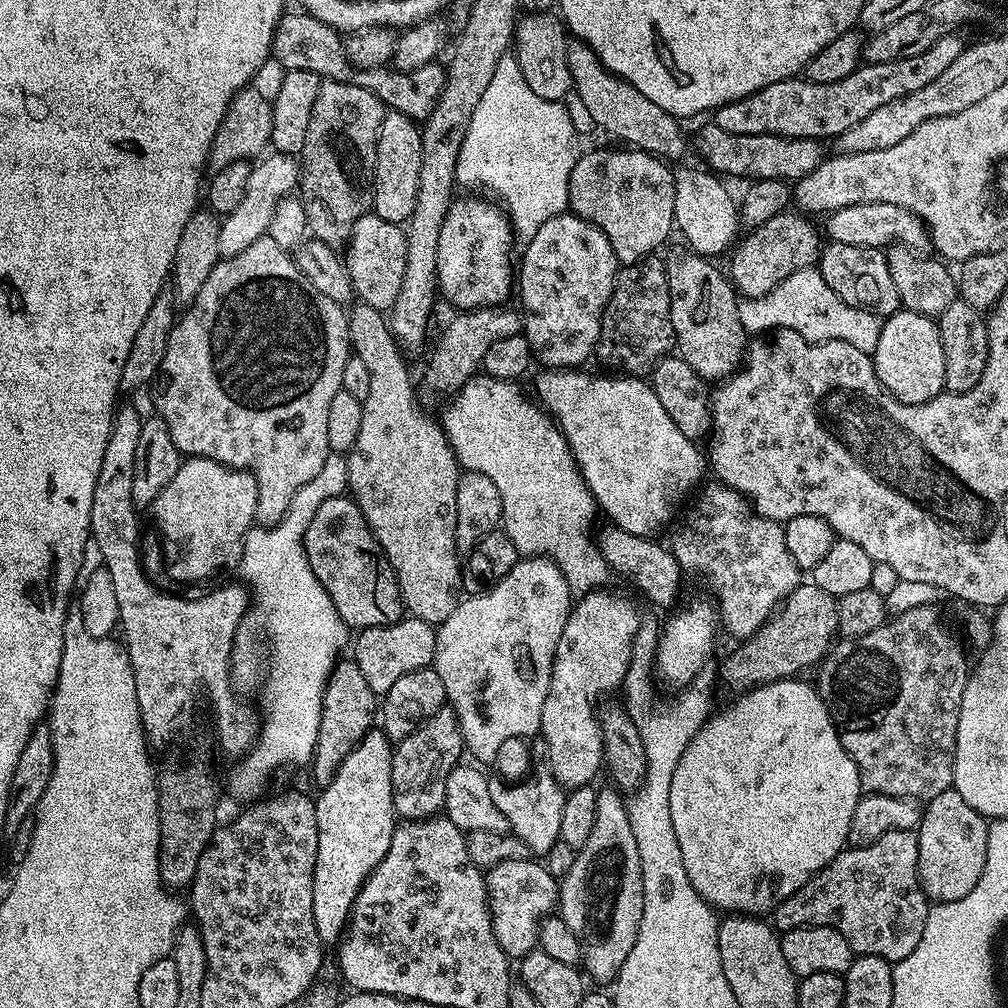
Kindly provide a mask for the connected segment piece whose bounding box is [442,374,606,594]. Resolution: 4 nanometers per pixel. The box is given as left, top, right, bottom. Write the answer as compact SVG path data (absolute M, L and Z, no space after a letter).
M487 374L473 376L453 395L456 397L449 402L442 415L444 433L456 451L461 469L486 474L486 478L498 486L498 494L502 498L502 530L510 542L514 542L521 557L543 556L554 561L573 593L583 594L599 589L603 585L600 583L604 580L606 565L593 539L591 542L584 529L591 524L592 515L597 515L596 499L584 485L576 469L576 460L555 420L543 407L524 400L516 387L515 383L494 380Z

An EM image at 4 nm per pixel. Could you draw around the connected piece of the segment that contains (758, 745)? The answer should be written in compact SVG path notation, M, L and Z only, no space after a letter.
M791 678L785 680L774 681L771 684L761 684L751 691L743 693L726 712L720 713L716 718L709 718L704 721L704 727L697 730L694 738L686 746L686 750L682 750L682 758L678 758L678 770L674 770L674 782L670 782L670 822L674 822L674 835L678 838L678 850L682 850L682 866L686 866L686 874L690 878L690 882L694 886L694 890L698 890L698 894L707 904L712 905L713 909L721 910L728 914L747 914L749 916L759 917L761 914L771 913L786 898L790 898L790 894L794 894L794 890L798 890L805 882L814 874L818 874L825 866L836 857L839 852L843 852L848 844L848 831L850 830L850 822L854 818L854 810L858 806L862 795L860 786L860 767L850 758L850 754L842 746L839 734L836 733L836 724L832 721L832 716L828 712L828 707L824 704L819 691L811 683L808 684L802 680L804 678Z

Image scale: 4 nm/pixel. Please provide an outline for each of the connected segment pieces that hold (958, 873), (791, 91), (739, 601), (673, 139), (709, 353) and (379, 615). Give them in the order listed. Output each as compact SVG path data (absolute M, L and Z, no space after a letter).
M948 788L923 805L918 838L918 874L920 886L929 901L945 904L966 898L970 890L982 878L982 866L986 866L986 842L989 821L981 816L956 792Z
M953 34L938 38L930 50L914 54L914 58L881 64L861 63L838 82L815 84L803 78L774 82L746 98L738 98L715 109L714 123L726 130L726 134L770 134L821 142L827 141L827 136L838 138L850 130L850 126L858 126L858 122L878 110L878 106L886 106L886 102L894 102L894 98L902 98L906 94L914 94L914 90L930 86L930 82L934 82L934 78L943 74L964 52L965 41L960 41L958 37Z
M712 482L697 498L684 525L673 534L670 551L685 573L701 572L708 579L717 596L723 627L739 638L755 634L783 599L802 583L801 569L786 550L781 521L756 515L739 492L719 482Z
M576 42L568 49L568 65L572 75L574 91L582 98L583 105L590 110L597 129L602 133L609 132L613 141L624 146L649 152L651 156L659 156L665 162L680 160L690 144L684 141L684 132L680 129L681 121L675 116L666 114L662 106L654 106L646 94L638 94L634 86L616 79L587 45Z
M691 250L676 252L667 257L668 289L670 290L670 322L676 335L675 351L705 381L716 382L732 374L741 363L746 347L746 329L740 320L738 293L729 277L715 268L713 261Z
M351 495L326 498L326 502L318 506L314 518L310 518L310 526L306 526L304 549L310 570L314 570L314 578L318 578L330 596L330 602L334 602L340 620L349 629L397 624L405 615L396 575Z

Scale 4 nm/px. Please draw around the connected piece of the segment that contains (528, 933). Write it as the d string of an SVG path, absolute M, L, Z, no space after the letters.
M535 859L502 862L487 869L488 909L492 915L494 938L509 958L523 958L537 947L540 928L558 904L558 880Z

